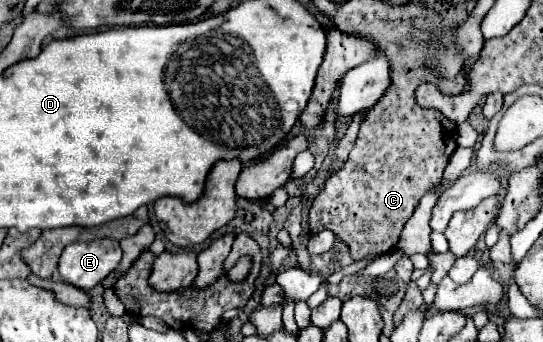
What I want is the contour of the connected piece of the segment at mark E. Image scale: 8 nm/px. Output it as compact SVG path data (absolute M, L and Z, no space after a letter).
M102 238L92 242L76 242L64 248L58 272L66 284L90 290L120 264L120 258L122 250L116 240Z

